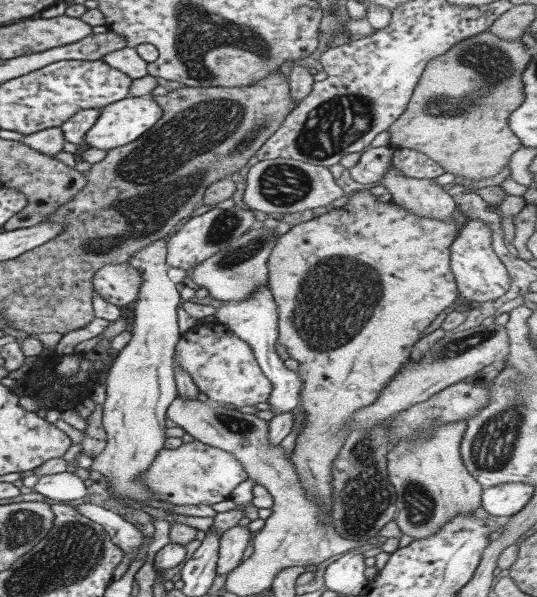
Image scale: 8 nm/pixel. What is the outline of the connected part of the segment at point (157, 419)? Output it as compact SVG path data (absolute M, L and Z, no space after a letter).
M158 238L127 259L130 267L136 267L140 271L142 284L138 288L134 304L134 322L130 330L132 338L118 352L106 372L106 400L100 405L106 447L93 458L91 470L104 476L114 492L112 498L120 504L124 505L124 500L132 500L144 506L165 510L166 515L212 517L215 512L210 506L164 503L154 497L154 493L140 481L140 474L146 472L159 451L163 450L166 409L177 395L173 366L175 347L181 338L176 309L179 308L182 292L176 289L176 285L166 275L166 251L167 241Z

